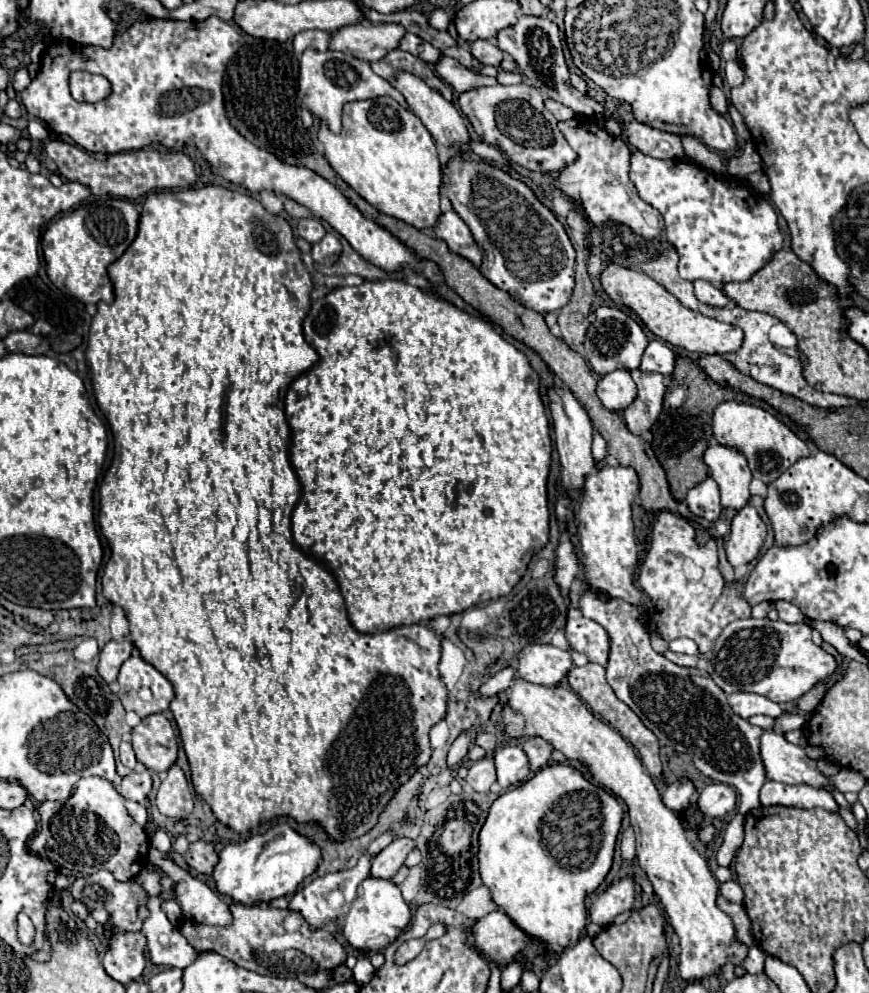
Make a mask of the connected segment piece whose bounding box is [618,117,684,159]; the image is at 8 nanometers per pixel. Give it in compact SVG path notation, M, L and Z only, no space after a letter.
M620 119L620 125L624 129L624 137L628 139L630 145L634 145L638 151L650 155L650 157L658 157L658 159L674 159L674 157L684 157L684 149L680 143L678 135L648 127L644 123L632 121L630 125Z

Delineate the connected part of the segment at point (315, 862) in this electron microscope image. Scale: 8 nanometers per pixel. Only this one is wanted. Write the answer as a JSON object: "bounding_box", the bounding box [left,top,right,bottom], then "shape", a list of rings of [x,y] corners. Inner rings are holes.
{"bounding_box":[212,823,320,905],"shape":[[[278,823],[264,835],[254,835],[242,843],[230,843],[218,855],[212,871],[220,895],[230,897],[234,903],[254,905],[272,901],[282,895],[292,895],[304,877],[312,875],[320,865],[320,849],[296,833],[288,823]]]}

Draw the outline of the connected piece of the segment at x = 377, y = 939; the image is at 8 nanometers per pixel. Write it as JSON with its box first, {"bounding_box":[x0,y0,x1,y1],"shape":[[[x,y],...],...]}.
{"bounding_box":[344,877,410,951],"shape":[[[366,877],[358,887],[358,897],[350,905],[350,911],[344,919],[344,937],[356,949],[382,951],[388,947],[410,923],[410,907],[402,897],[400,887],[392,879]]]}

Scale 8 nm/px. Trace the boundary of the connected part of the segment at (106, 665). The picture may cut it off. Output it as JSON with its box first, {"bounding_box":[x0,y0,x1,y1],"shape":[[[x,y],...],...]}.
{"bounding_box":[98,641,132,683],"shape":[[[110,641],[106,647],[100,651],[100,661],[98,661],[98,673],[106,683],[116,681],[120,665],[130,657],[132,653],[132,643],[130,641]]]}

